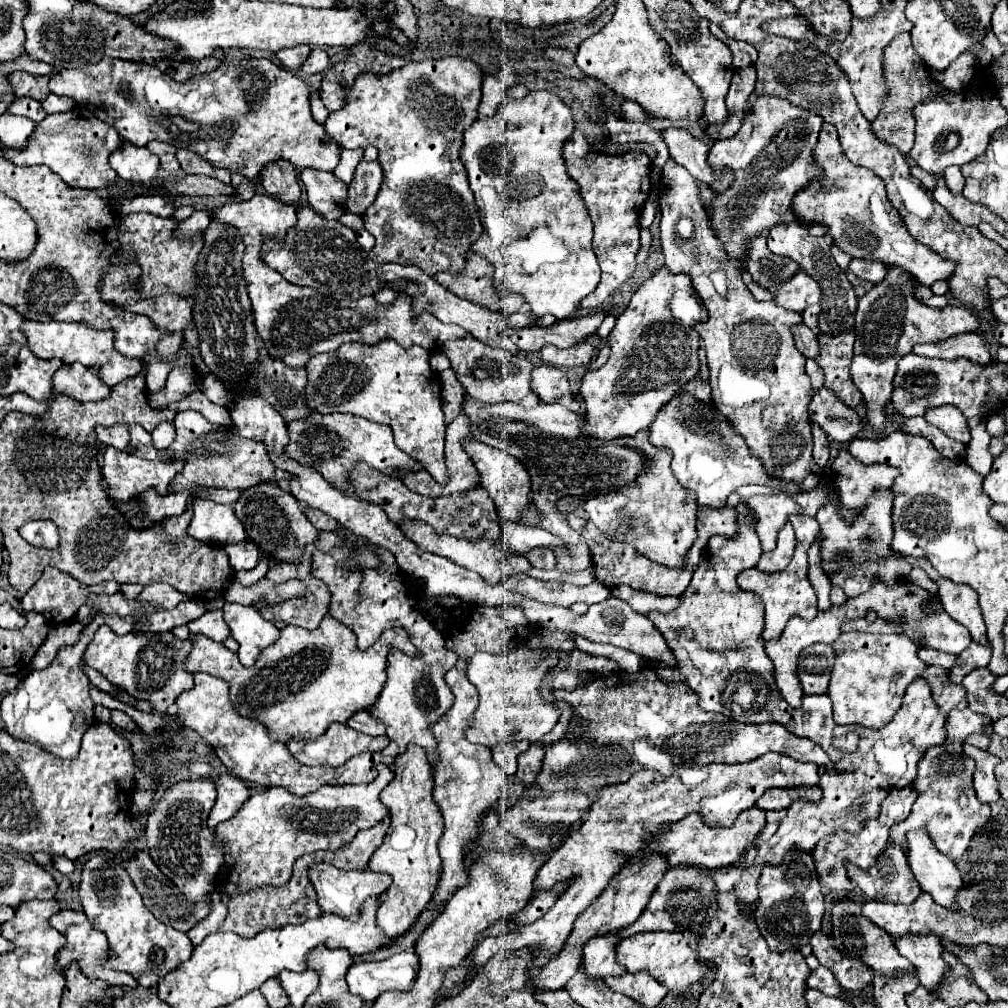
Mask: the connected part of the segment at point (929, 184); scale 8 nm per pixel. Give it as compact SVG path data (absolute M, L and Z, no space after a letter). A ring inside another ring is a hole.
M913 167L911 169L911 175L915 175L929 191L933 191L935 189L935 185L937 185L937 179L935 179L935 175L931 175L931 173L927 173L927 171L923 171L921 167Z

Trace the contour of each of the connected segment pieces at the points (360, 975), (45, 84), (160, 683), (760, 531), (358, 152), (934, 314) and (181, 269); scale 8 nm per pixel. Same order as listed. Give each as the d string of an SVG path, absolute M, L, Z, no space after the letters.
M415 949L397 953L385 961L355 963L347 971L349 991L359 995L365 1003L375 1001L383 991L409 991L419 971L419 957Z
M13 71L7 81L15 93L15 97L31 97L35 101L45 101L49 95L49 81L55 77L57 71L49 75L31 75L25 71Z
M101 625L85 649L85 663L131 697L151 701L155 711L165 713L165 709L175 703L179 693L193 687L193 673L185 669L185 659L191 647L193 637L181 641L171 631L117 635L107 625Z
M733 493L729 497L729 501L733 501L735 505L745 503L747 507L751 507L755 511L755 515L757 515L755 531L757 531L757 535L761 539L761 547L765 551L775 547L777 533L789 521L789 515L803 513L803 509L787 495L767 495L767 497L757 495L757 497L743 499L737 493Z
M343 149L341 157L339 157L339 165L333 169L333 175L339 181L343 181L345 185L351 185L353 175L355 175L355 167L361 159L363 159L363 149Z
M889 267L883 283L869 289L861 301L855 315L855 353L851 363L851 375L857 389L863 393L867 409L867 425L875 433L883 433L889 425L887 403L893 393L893 375L897 361L907 355L917 343L937 343L951 335L975 331L979 327L979 317L967 307L947 305L943 309L927 307L913 301L913 277L897 267Z
M133 213L133 215L121 217L119 237L123 245L135 251L137 263L143 269L139 285L145 297L159 297L163 293L177 293L181 297L191 297L195 293L197 279L195 279L193 267L197 261L197 253L203 247L203 237L199 235L193 241L177 239L171 235L175 225L177 221L163 219L151 213Z

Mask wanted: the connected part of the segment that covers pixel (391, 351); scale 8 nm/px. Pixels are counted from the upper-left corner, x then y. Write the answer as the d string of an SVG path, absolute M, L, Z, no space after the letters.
M391 339L377 345L345 343L333 353L313 357L305 369L305 399L309 409L317 413L351 413L389 425L395 443L417 459L439 485L447 485L447 465L443 455L447 425L441 411L441 383L429 367L429 351L423 347L403 349Z

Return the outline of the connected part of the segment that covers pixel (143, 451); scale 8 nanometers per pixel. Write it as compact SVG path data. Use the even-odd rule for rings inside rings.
M129 425L129 437L127 453L141 459L157 459L157 449L151 445L151 433L147 433L141 425Z

